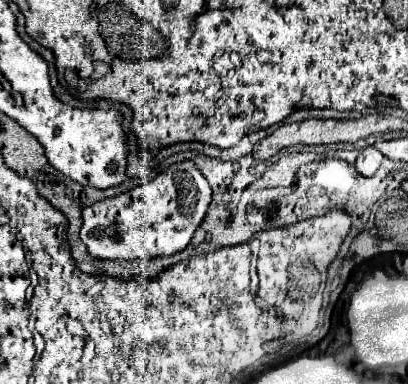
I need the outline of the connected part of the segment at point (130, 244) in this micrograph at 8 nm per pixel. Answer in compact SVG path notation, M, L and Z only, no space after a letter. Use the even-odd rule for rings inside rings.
M187 160L169 166L163 174L155 176L153 180L147 180L145 184L119 194L109 200L101 200L93 206L87 206L83 210L83 226L81 226L81 240L87 246L89 256L97 256L99 260L153 260L161 256L171 256L189 246L193 240L195 230L201 226L207 206L211 202L211 186L205 180L205 176L199 172L199 168Z

